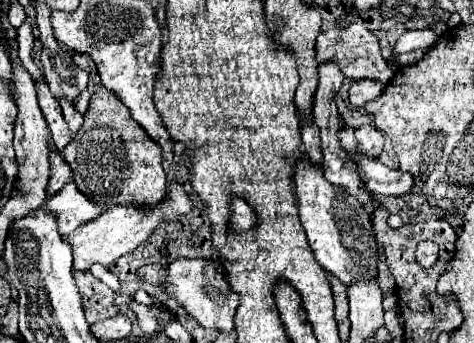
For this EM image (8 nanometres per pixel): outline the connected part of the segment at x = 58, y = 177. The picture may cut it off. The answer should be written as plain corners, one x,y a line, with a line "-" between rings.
59,150
53,152
51,162
53,162
53,178
49,180
47,192
49,192
49,194
55,194
59,188
63,188
67,182
73,180
73,172
71,172
69,166
65,166
65,162
63,162
63,154
61,154

